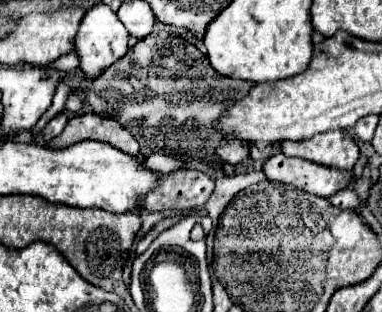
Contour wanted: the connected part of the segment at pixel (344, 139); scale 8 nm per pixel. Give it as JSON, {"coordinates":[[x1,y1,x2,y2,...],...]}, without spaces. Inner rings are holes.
{"coordinates":[[326,131,302,141,282,141,286,157,308,159,338,171,352,171,358,161,358,143,346,131]]}

